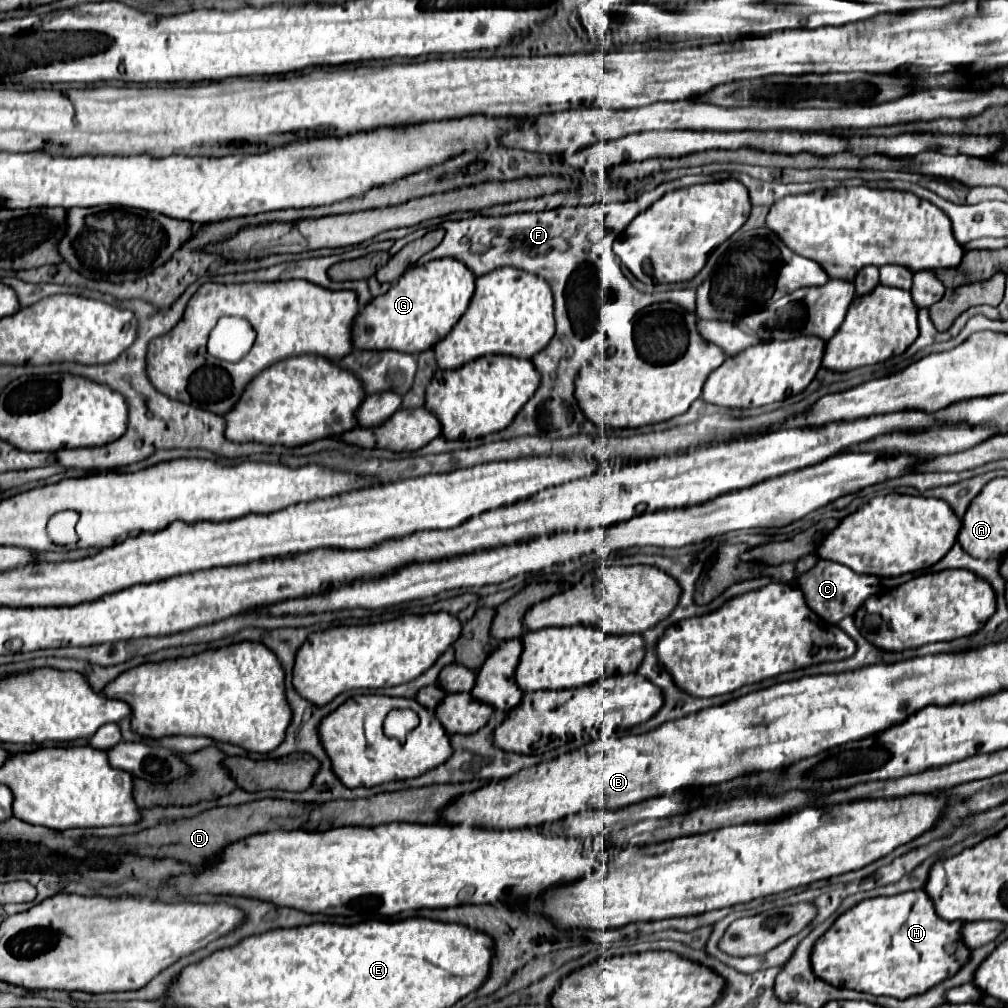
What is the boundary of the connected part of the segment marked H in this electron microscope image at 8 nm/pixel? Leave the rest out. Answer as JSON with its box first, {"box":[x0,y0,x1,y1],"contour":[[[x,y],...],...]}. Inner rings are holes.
{"box":[811,890,969,1000],"contour":[[[923,890],[867,898],[845,910],[813,944],[811,968],[831,986],[903,1000],[953,976],[967,962],[969,948],[961,944],[959,930],[961,922],[947,922],[935,914]]]}

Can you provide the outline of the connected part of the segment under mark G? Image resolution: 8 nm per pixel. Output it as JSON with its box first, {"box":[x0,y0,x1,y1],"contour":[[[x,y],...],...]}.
{"box":[353,258,473,354],"contour":[[[441,258],[423,266],[413,266],[383,296],[379,296],[379,300],[373,300],[367,306],[363,306],[363,310],[359,312],[359,322],[353,324],[353,346],[359,350],[397,350],[407,354],[419,354],[423,350],[429,350],[439,340],[443,340],[449,334],[449,330],[457,324],[457,320],[463,316],[473,296],[473,288],[473,272],[469,272],[469,268],[465,268],[461,262],[453,258]]]}

